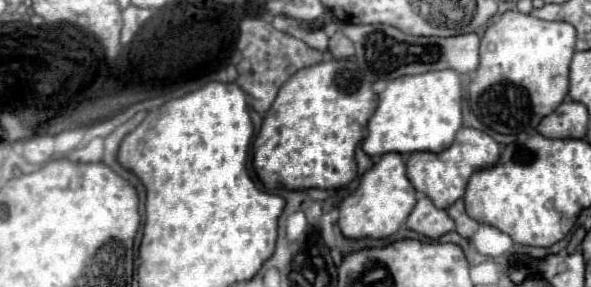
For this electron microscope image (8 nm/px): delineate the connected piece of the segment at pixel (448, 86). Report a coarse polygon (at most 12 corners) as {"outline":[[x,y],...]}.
{"outline":[[455,70],[391,80],[363,150],[441,152],[461,128]]}

